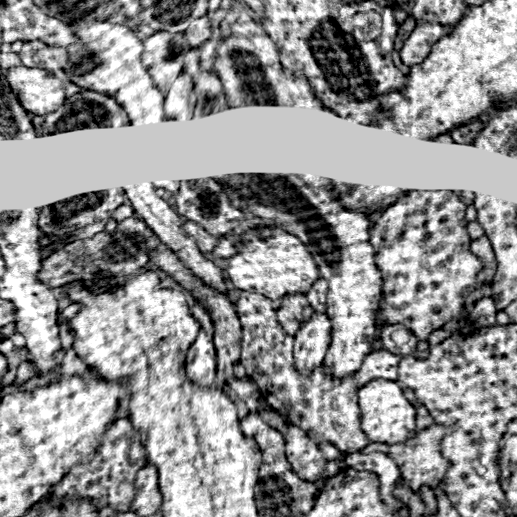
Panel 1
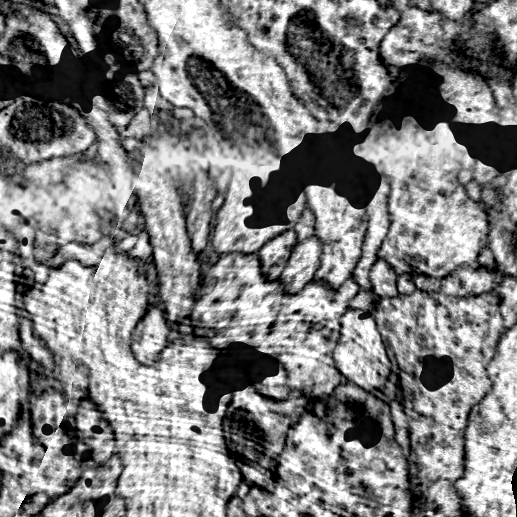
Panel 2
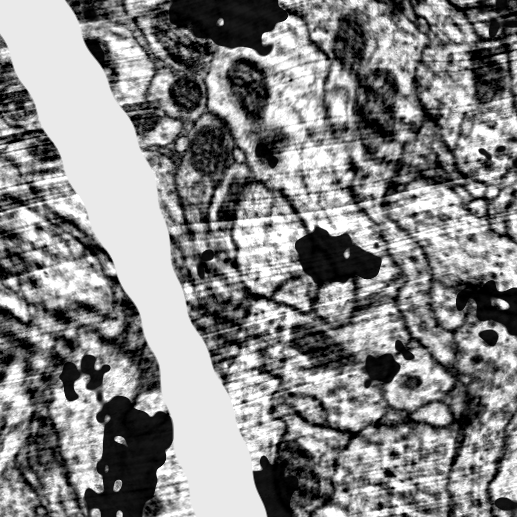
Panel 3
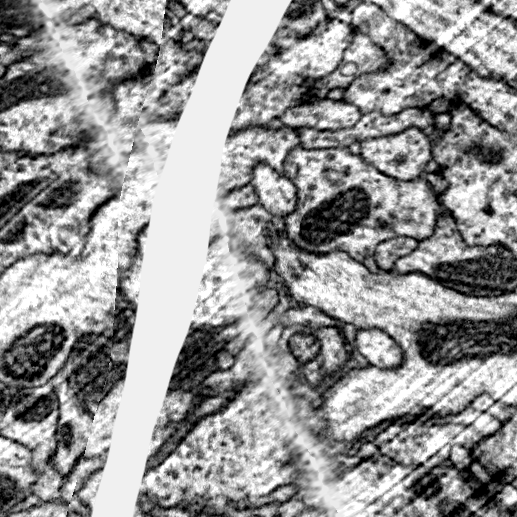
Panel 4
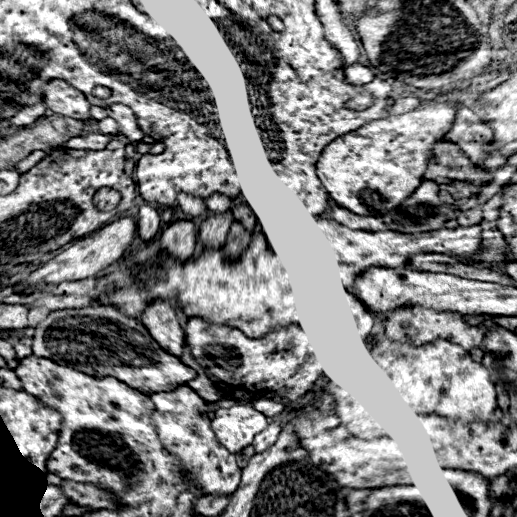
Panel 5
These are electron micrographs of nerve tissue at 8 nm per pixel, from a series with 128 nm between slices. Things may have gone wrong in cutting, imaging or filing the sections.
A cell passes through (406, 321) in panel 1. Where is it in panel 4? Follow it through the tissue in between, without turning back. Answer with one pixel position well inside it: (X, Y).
(173, 82)

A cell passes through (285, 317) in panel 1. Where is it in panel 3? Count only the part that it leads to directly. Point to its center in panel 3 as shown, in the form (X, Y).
(299, 293)

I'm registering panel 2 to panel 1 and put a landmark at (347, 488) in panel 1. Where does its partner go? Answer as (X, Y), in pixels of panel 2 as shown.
(317, 436)

